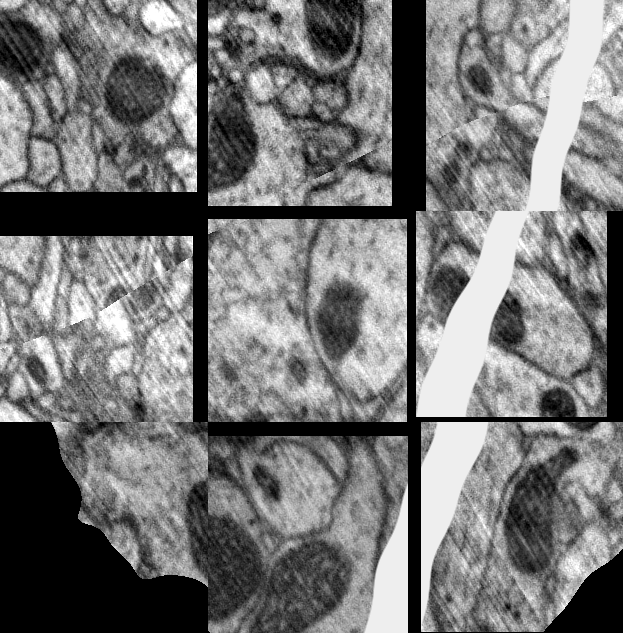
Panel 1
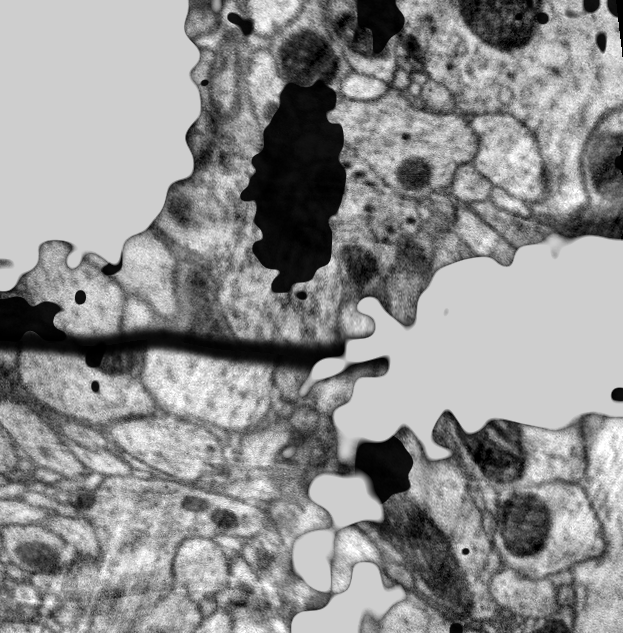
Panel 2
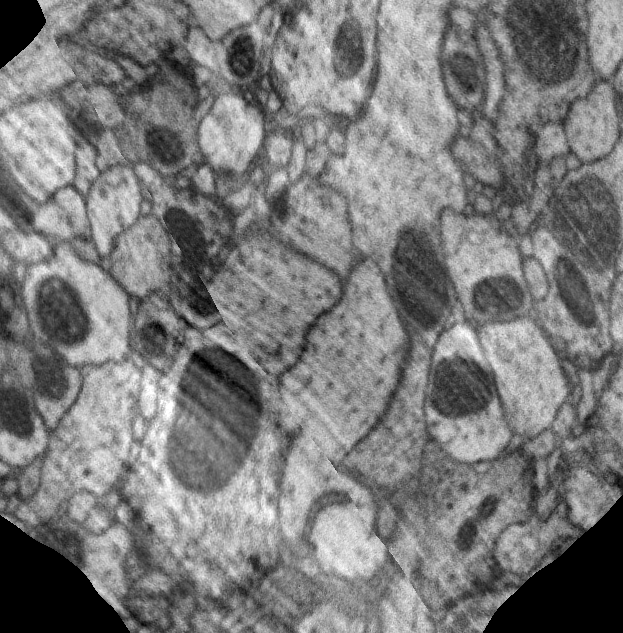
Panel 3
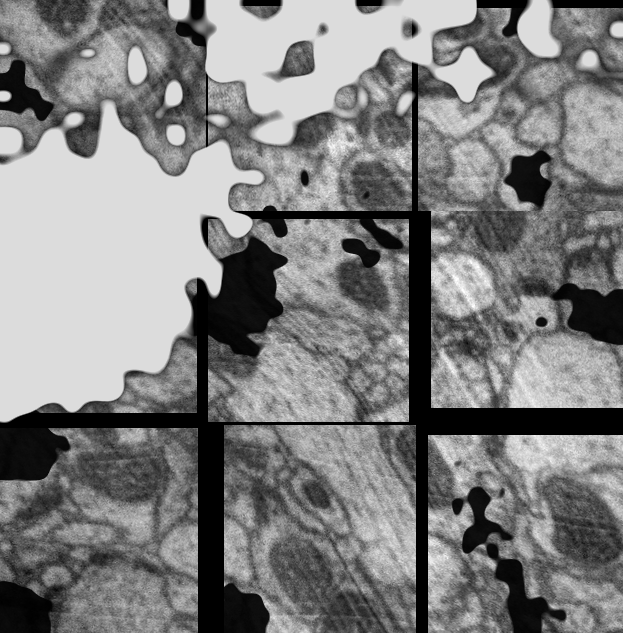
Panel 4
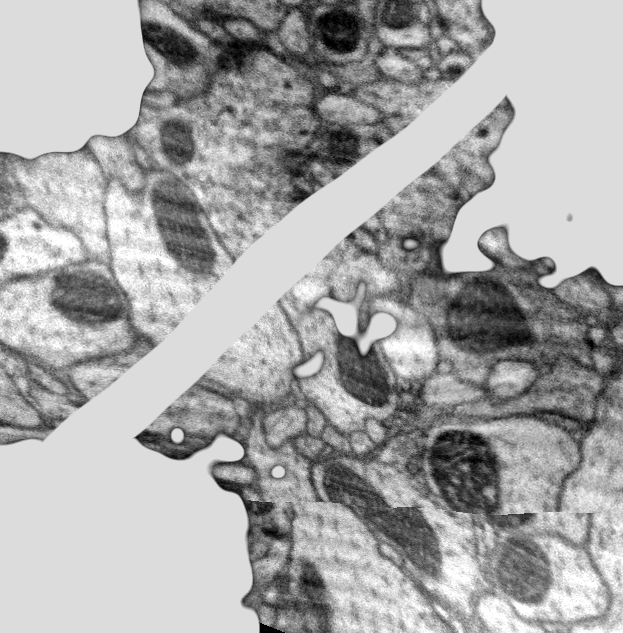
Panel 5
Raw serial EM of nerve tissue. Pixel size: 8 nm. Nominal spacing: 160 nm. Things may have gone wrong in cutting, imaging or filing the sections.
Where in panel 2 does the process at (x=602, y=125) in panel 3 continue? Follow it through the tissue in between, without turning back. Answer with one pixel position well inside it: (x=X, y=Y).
(x=198, y=563)

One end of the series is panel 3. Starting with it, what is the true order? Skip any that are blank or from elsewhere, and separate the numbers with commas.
3, 4, 1, 5, 2

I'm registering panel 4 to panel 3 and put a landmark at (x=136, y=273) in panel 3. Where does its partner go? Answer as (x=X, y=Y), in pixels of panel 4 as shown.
(x=456, y=151)

